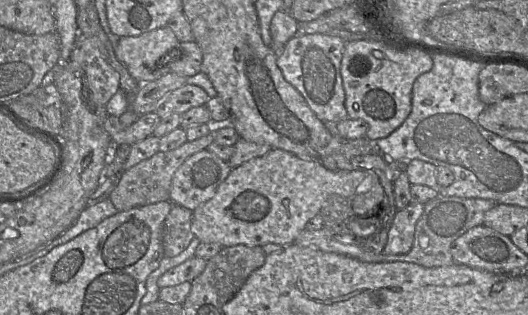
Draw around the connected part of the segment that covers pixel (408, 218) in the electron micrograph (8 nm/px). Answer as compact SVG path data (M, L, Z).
M422 203L409 204L398 210L388 232L387 243L383 253L397 255L408 253L414 242L415 226L424 211Z

